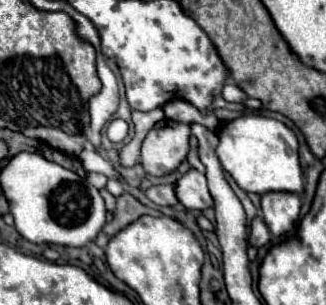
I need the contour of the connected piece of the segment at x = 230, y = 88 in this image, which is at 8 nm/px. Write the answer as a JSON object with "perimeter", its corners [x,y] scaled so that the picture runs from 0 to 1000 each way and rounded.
{"perimeter":[[[696,272],[696,279],[684,285],[684,305],[678,305],[678,311],[684,311],[696,331],[727,331],[727,338],[739,338],[739,331],[758,325],[752,298],[733,292],[733,279],[721,279],[721,272]]]}

